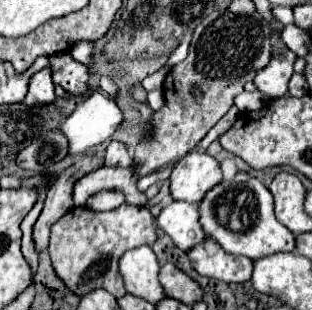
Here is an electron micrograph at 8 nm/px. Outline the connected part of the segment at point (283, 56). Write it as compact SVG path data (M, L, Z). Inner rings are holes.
M272 50L270 62L258 70L254 76L254 84L260 92L264 94L274 94L274 96L284 96L288 92L288 82L290 76L294 74L294 60L296 54L290 50Z

